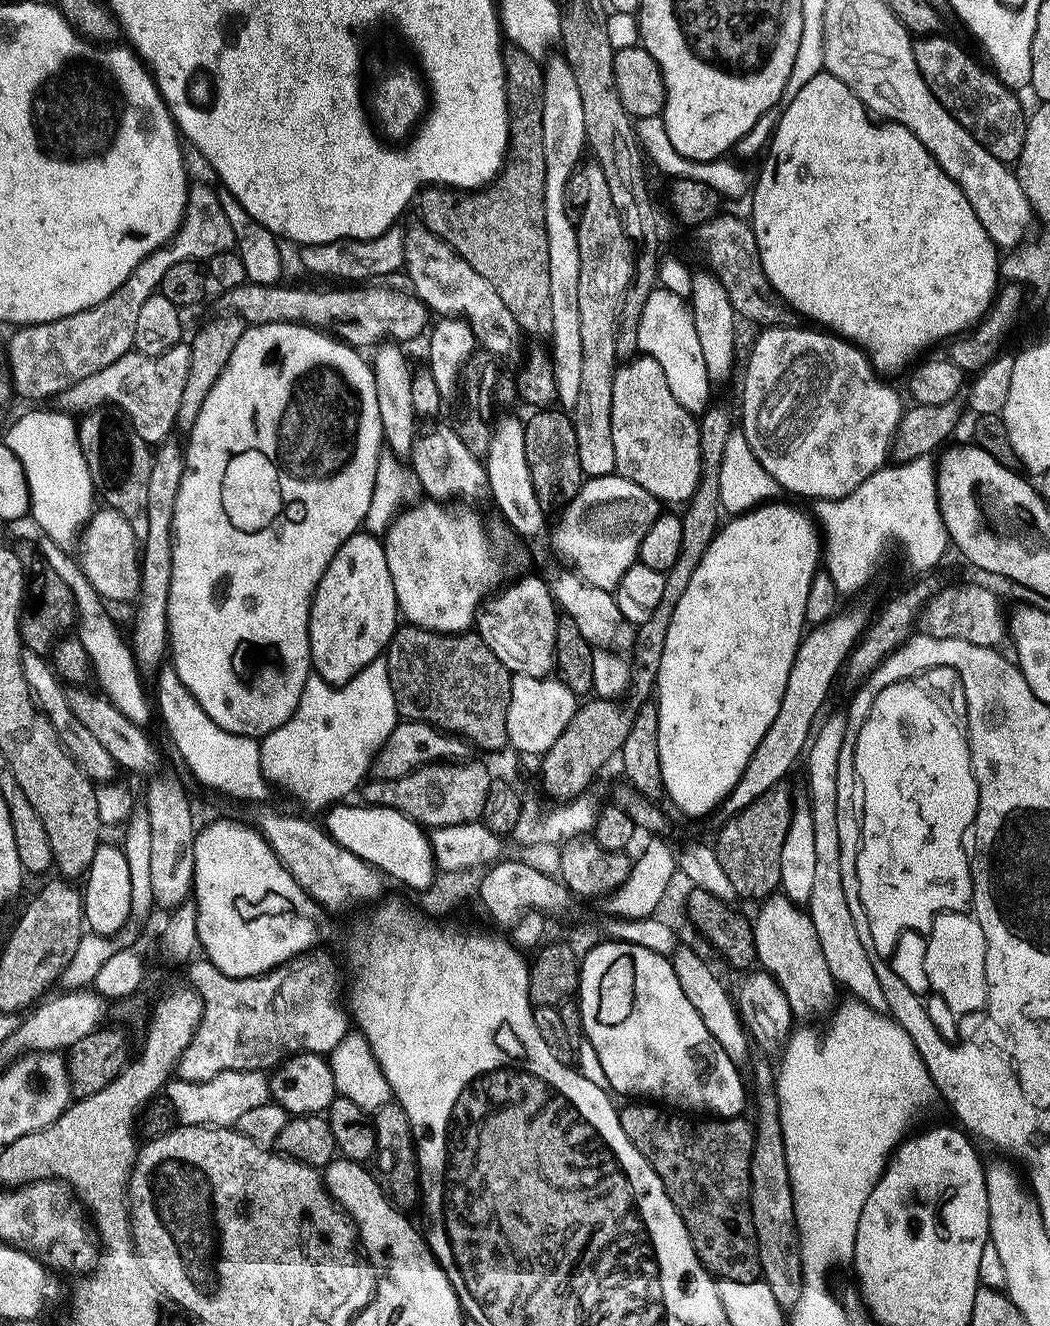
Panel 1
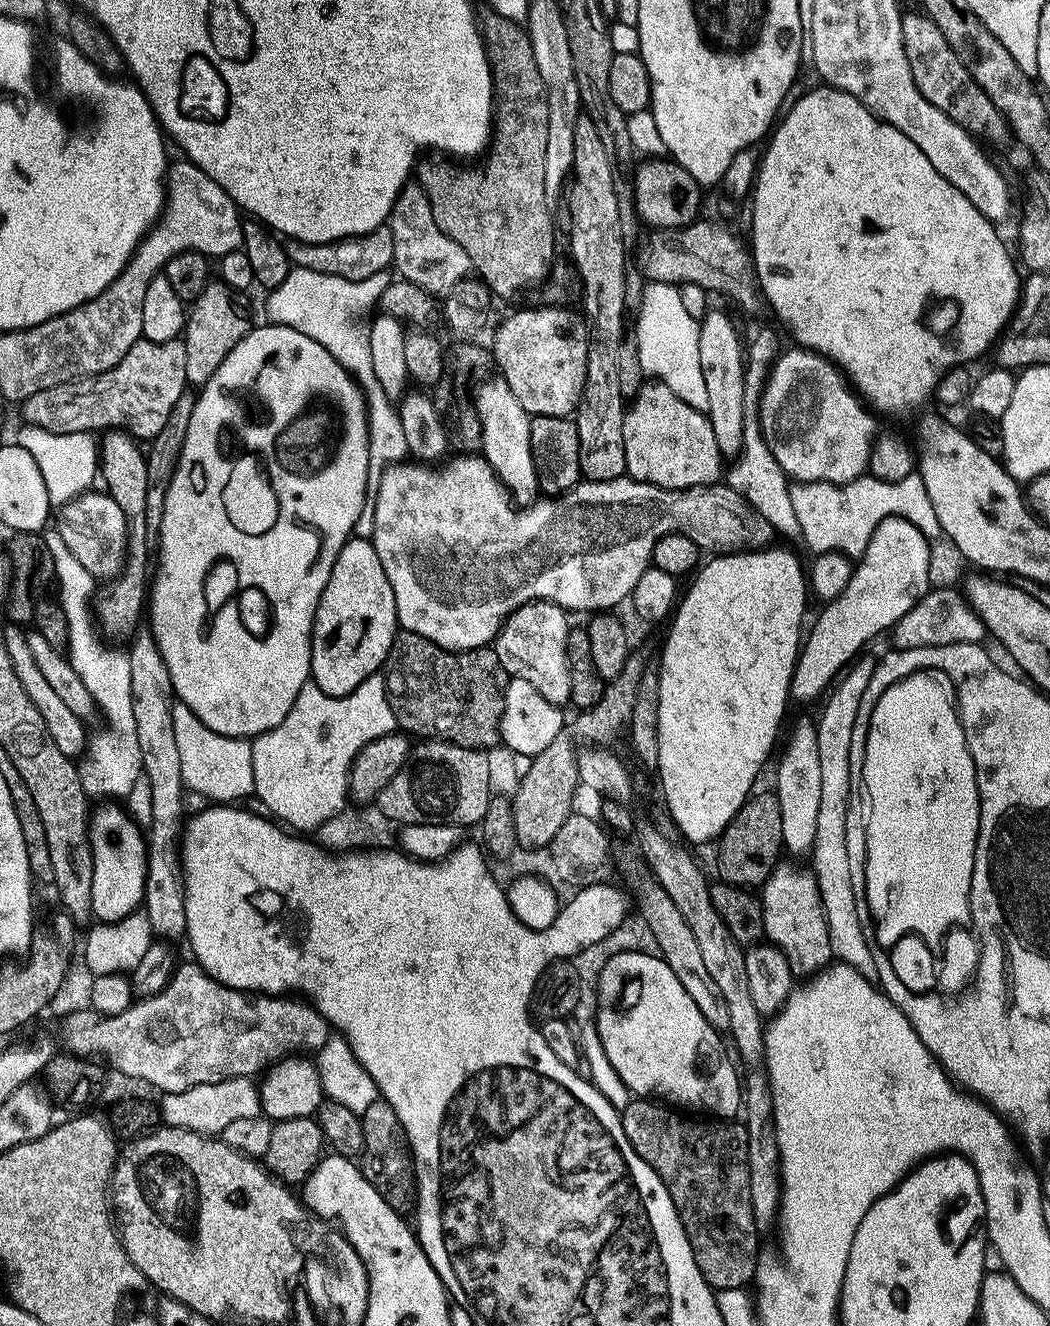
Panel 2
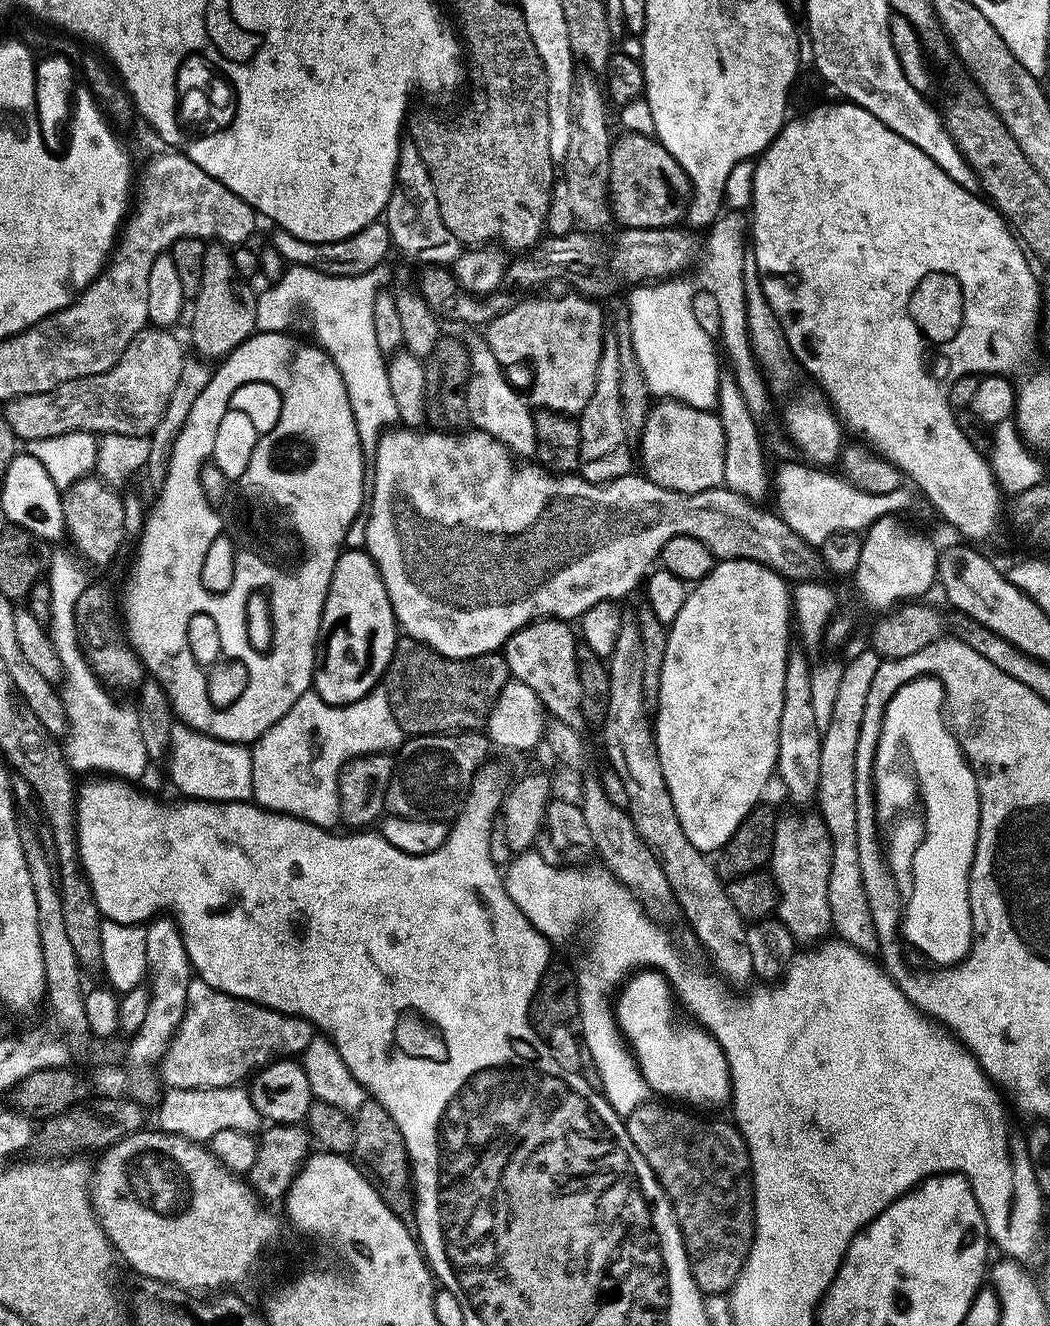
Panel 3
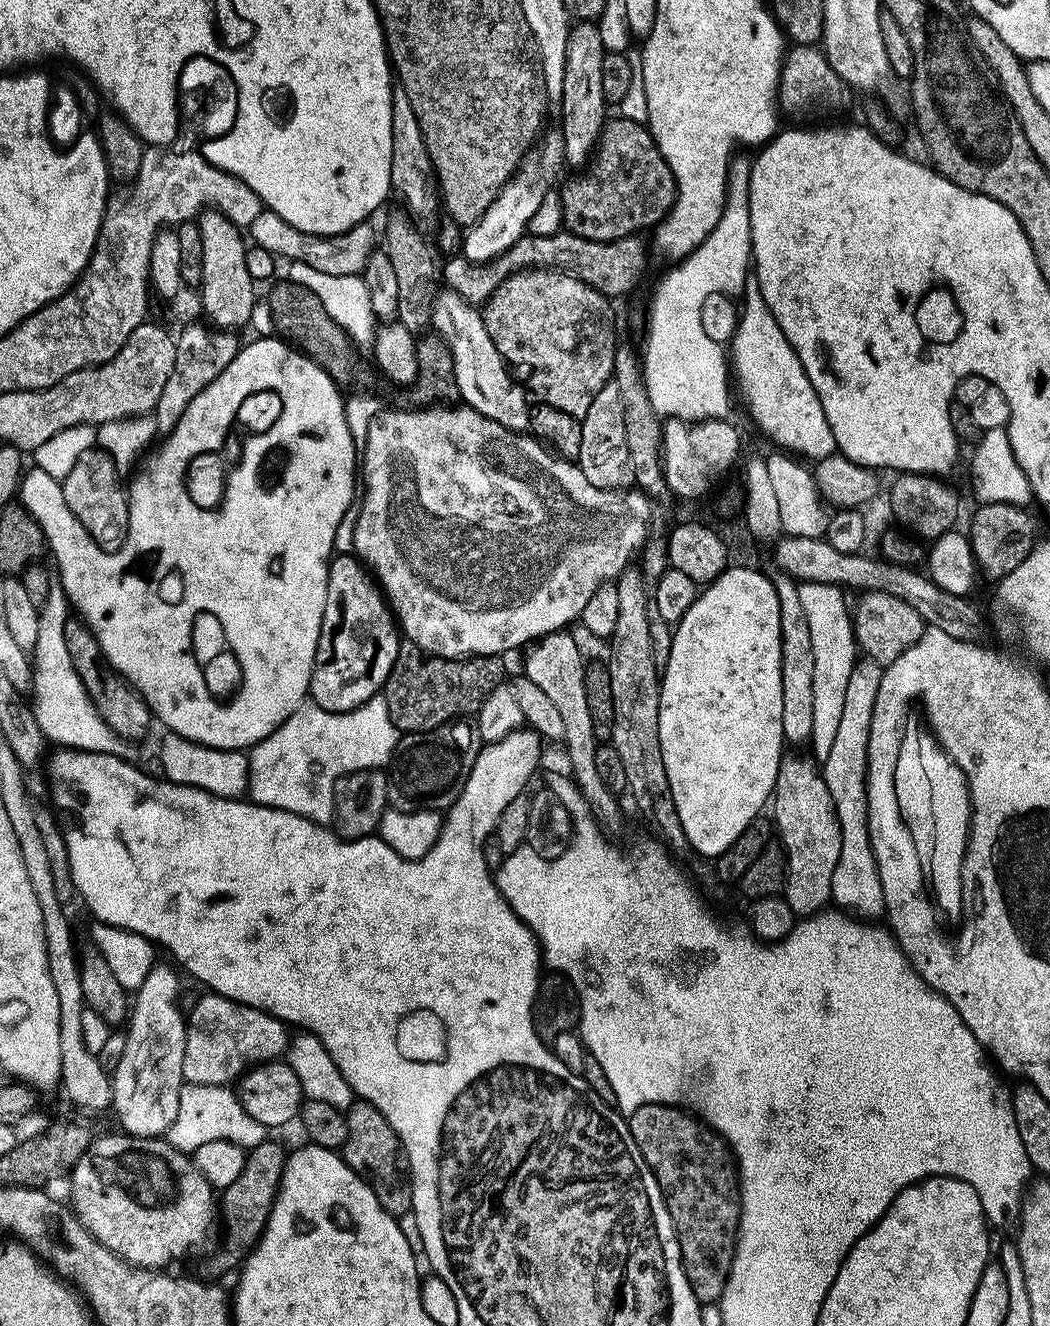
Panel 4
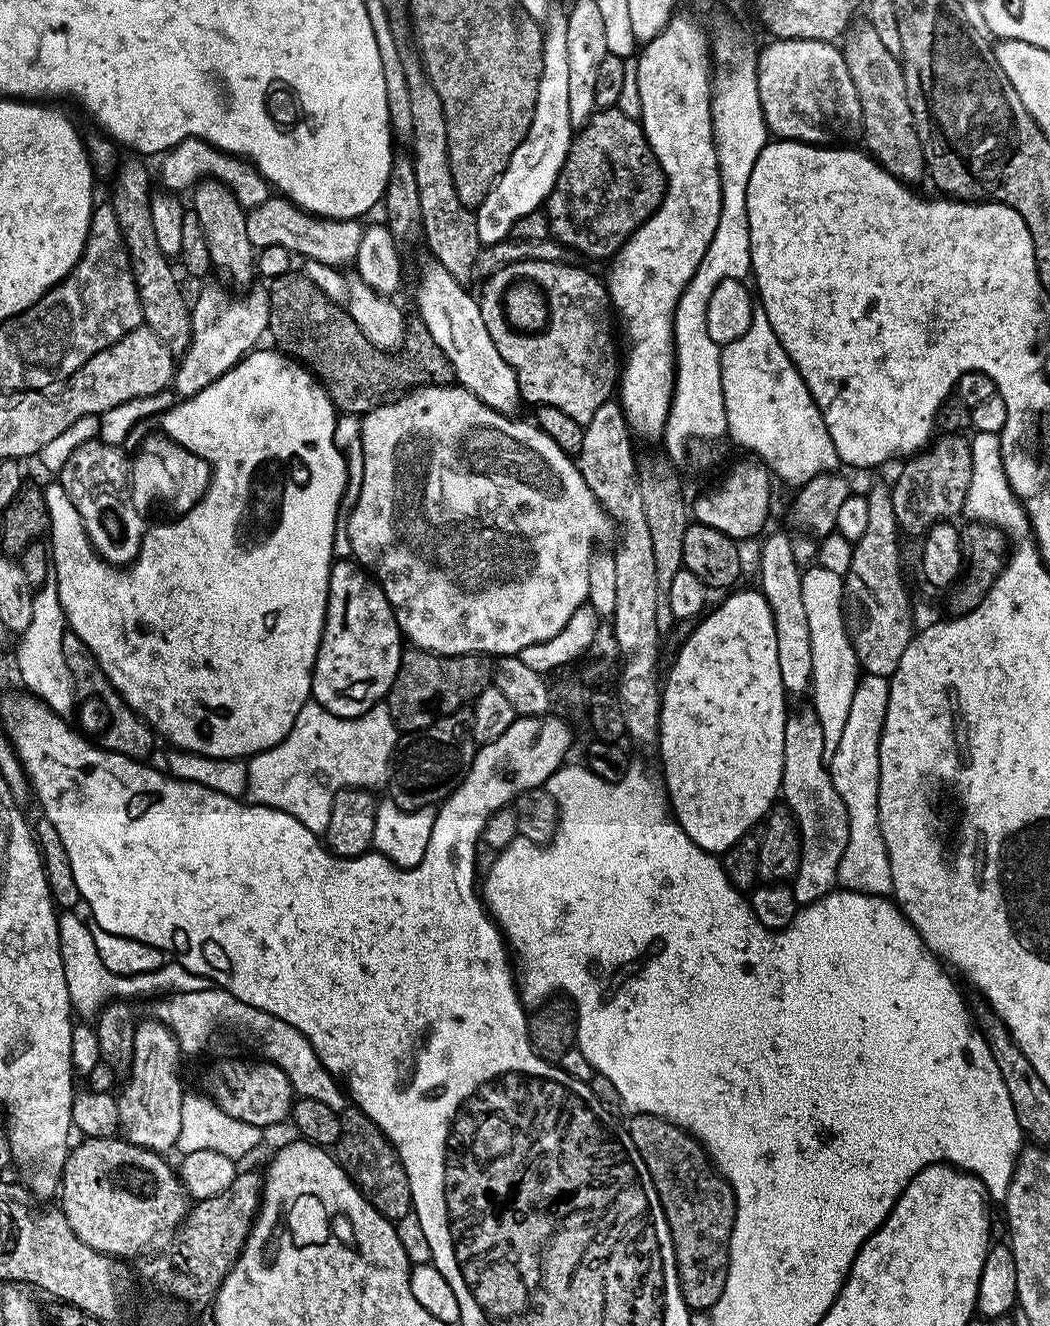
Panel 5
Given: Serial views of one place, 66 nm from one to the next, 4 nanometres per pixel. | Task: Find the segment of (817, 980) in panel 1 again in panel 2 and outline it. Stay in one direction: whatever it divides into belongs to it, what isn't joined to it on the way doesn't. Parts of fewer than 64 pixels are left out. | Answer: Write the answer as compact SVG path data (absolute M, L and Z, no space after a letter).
M781 862L764 884L760 897L765 937L783 951L797 979L811 979L833 963L835 956L829 934L829 920L826 918L825 904L815 873L795 870L787 862Z

